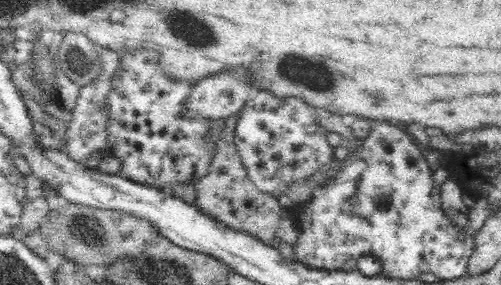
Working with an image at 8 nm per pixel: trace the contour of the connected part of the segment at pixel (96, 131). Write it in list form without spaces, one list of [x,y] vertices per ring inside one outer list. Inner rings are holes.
[[[110,49],[102,50],[102,59],[104,59],[104,74],[92,84],[80,88],[80,92],[72,112],[69,122],[68,132],[66,134],[67,146],[64,148],[69,156],[76,162],[86,163],[88,158],[95,153],[100,153],[110,144],[111,129],[113,126],[112,117],[110,117],[110,96],[120,82],[120,70],[124,68],[122,55]]]

